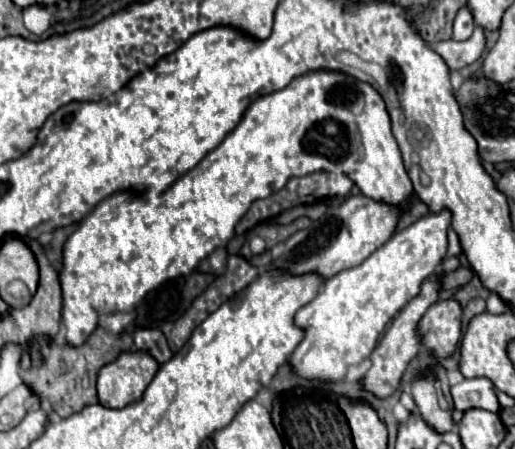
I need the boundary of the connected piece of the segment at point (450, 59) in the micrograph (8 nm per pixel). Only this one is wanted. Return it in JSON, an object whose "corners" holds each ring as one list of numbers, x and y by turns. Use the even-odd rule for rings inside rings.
{"corners":[[477,25,473,35,467,41,449,39,449,41,441,41,441,43,433,45,433,49,445,59,445,63,451,67,451,71,463,69,481,57,483,49,485,49,485,31,483,31,483,27]]}

